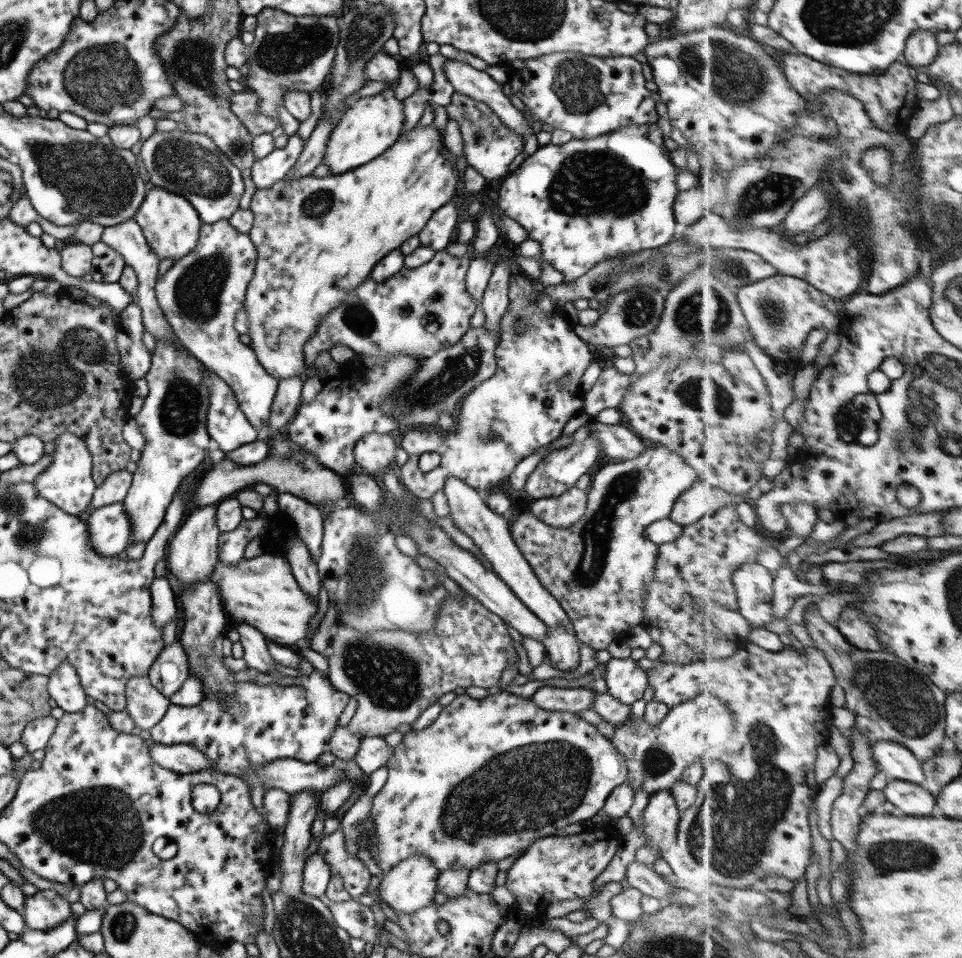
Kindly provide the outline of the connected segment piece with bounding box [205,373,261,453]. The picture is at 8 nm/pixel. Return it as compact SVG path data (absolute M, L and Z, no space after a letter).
M208 373L205 378L205 384L207 384L208 391L210 391L210 406L207 412L207 431L212 440L218 442L218 448L225 453L236 450L243 444L250 444L261 435L257 430L249 423L246 415L240 410L237 399L234 397L234 393L218 375L214 373Z

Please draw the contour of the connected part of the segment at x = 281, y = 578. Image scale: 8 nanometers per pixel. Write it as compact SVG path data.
M267 552L251 559L244 558L235 565L219 560L208 579L217 584L229 620L253 626L275 644L295 648L297 642L301 643L306 636L308 622L317 612L317 602L298 586L290 563L277 553Z

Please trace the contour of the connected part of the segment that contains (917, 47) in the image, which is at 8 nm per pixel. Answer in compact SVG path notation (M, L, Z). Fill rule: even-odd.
M918 30L913 34L904 54L910 65L914 65L914 67L932 66L932 63L939 57L942 48L936 38L937 33L931 30Z

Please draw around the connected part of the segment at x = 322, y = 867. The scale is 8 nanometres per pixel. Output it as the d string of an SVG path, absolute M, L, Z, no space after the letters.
M316 852L306 858L303 876L304 886L302 889L304 889L304 893L322 899L333 875L323 854Z

